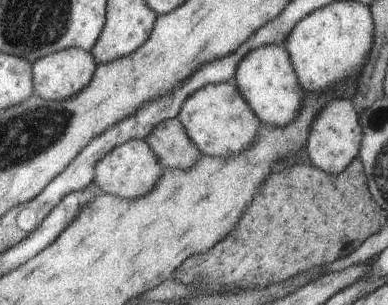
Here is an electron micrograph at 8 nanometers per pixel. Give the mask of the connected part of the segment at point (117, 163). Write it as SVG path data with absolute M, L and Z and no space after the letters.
M127 140L109 150L95 165L93 183L99 192L132 200L149 193L164 169L145 140Z

